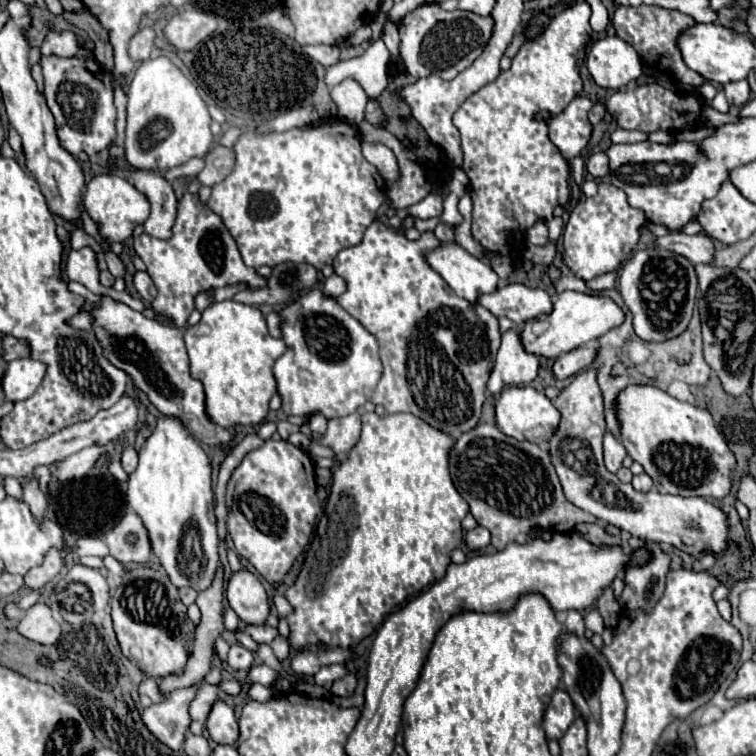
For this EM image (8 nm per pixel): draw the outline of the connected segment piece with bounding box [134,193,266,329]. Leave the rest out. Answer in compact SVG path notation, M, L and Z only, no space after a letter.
M184 193L184 197L178 201L172 237L156 239L142 233L134 239L134 251L146 263L146 271L158 289L158 295L152 301L154 311L168 317L178 329L188 327L188 315L192 313L194 297L200 291L206 291L210 287L226 287L228 283L240 281L248 283L250 287L266 285L266 279L262 279L256 269L244 265L238 245L222 223L222 217L192 193Z

